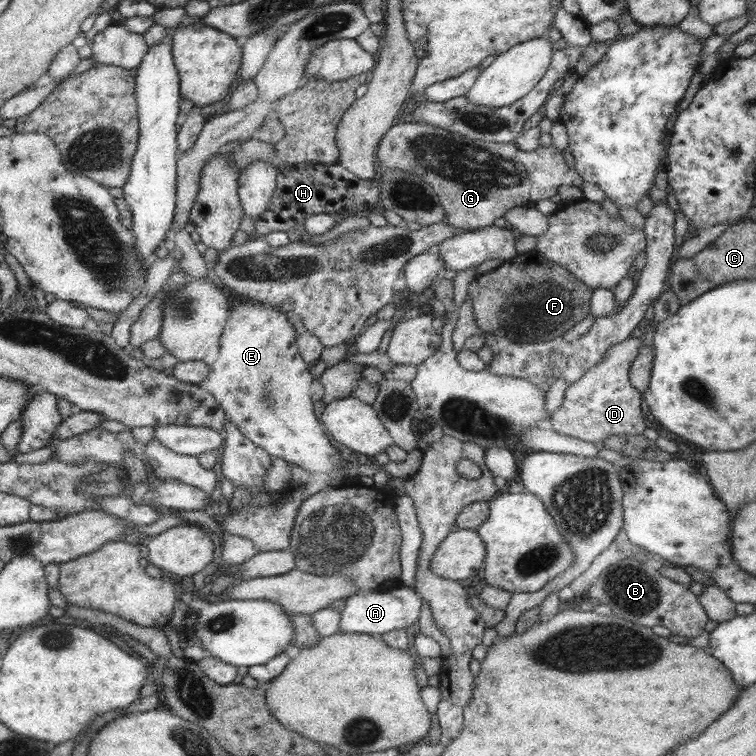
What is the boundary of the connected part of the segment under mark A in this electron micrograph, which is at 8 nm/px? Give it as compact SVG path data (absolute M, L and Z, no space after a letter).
M404 584L394 590L356 592L346 600L346 607L341 612L339 630L341 633L386 634L393 630L407 629L418 622L424 599Z

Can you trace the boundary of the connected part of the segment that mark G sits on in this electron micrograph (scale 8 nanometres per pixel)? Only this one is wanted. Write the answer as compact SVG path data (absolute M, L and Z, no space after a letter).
M400 122L398 126L393 126L393 128L385 134L385 137L382 138L381 146L378 149L378 164L379 170L400 169L400 171L416 173L416 175L422 177L422 179L430 184L430 186L433 186L436 194L441 200L442 208L444 208L444 212L446 212L446 217L444 217L443 223L449 224L449 226L452 226L454 229L460 229L462 231L474 231L493 226L496 218L502 218L506 212L509 212L510 209L522 206L522 204L526 204L526 202L536 203L536 200L550 200L550 198L552 198L552 196L558 192L558 186L562 186L562 184L566 184L566 186L581 187L582 176L578 174L578 170L570 170L570 166L566 164L566 160L564 160L562 153L564 153L564 150L554 148L553 145L549 147L538 146L538 148L535 148L534 150L524 151L520 147L517 147L515 143L494 143L479 141L476 139L472 140L466 136L463 137L461 134L452 133L447 130L428 125L428 123Z

